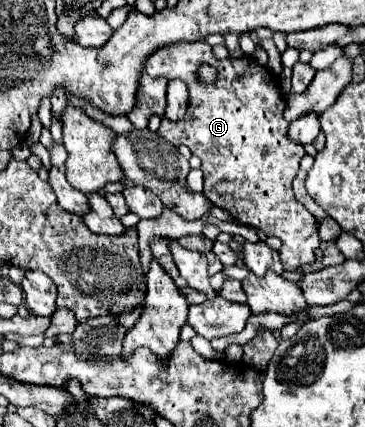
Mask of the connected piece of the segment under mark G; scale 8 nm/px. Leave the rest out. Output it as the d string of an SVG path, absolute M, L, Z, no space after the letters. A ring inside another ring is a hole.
M184 42L158 50L148 58L144 72L154 78L180 78L188 86L186 116L178 122L162 118L158 134L174 146L186 144L202 160L204 196L214 206L226 210L236 222L260 228L268 236L278 236L284 246L279 253L286 270L298 270L304 264L316 262L314 252L320 246L318 226L292 194L292 180L306 152L300 144L286 138L288 122L282 116L284 98L276 76L250 56L218 60L206 42ZM202 62L218 70L218 78L210 86L196 80L196 70Z

